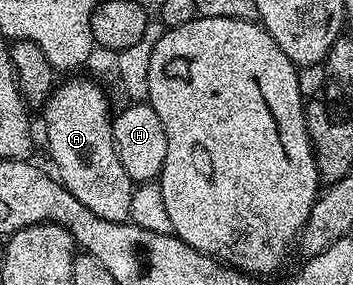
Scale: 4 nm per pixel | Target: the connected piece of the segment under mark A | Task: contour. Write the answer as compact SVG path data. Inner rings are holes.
M69 77L65 84L54 86L52 95L49 96L43 108L45 114L45 139L49 142L49 155L53 158L53 163L57 166L55 170L56 178L59 182L71 192L72 195L79 201L83 201L83 205L87 205L87 209L91 209L91 213L95 213L95 217L101 217L103 221L123 223L129 219L131 213L131 201L133 200L133 193L135 184L131 177L127 177L127 173L123 169L123 163L119 161L117 150L113 144L113 116L114 112L109 111L109 99L105 96L105 91L97 83L92 83L89 79L73 79L77 77Z

